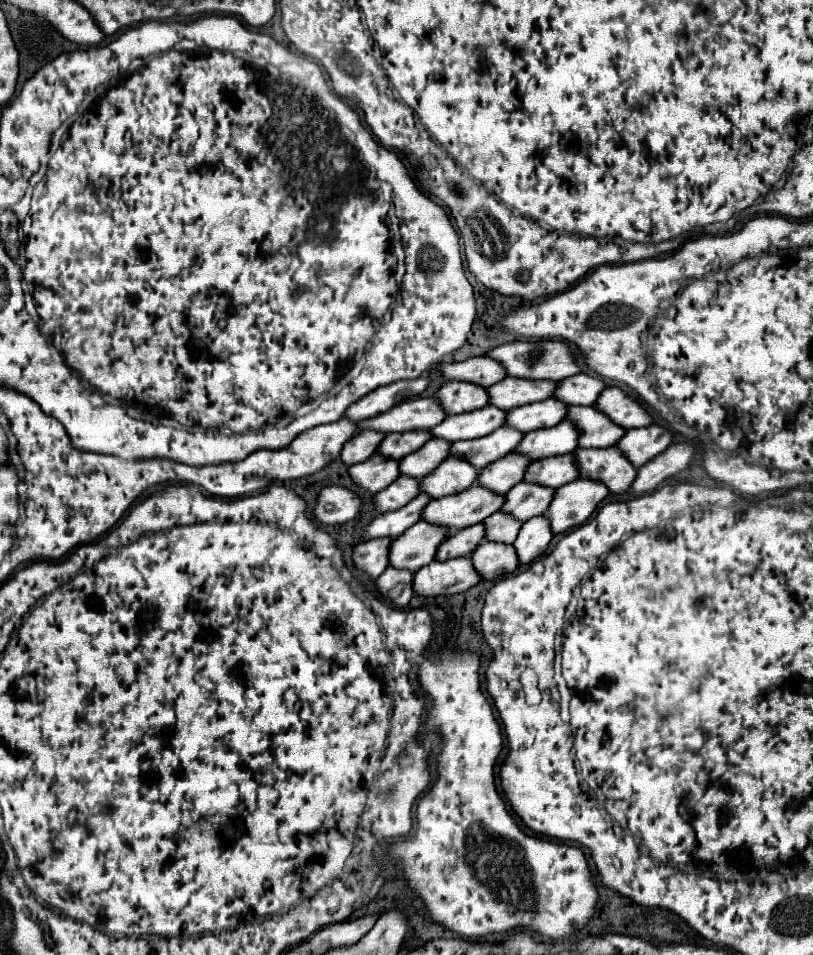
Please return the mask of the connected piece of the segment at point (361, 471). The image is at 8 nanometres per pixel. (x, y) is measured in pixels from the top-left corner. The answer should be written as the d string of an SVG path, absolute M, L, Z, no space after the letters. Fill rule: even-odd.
M374 453L370 459L352 465L348 469L348 473L354 479L354 483L362 485L370 493L378 493L378 491L386 489L392 481L398 479L400 461L388 459L388 457L380 455L380 453Z

